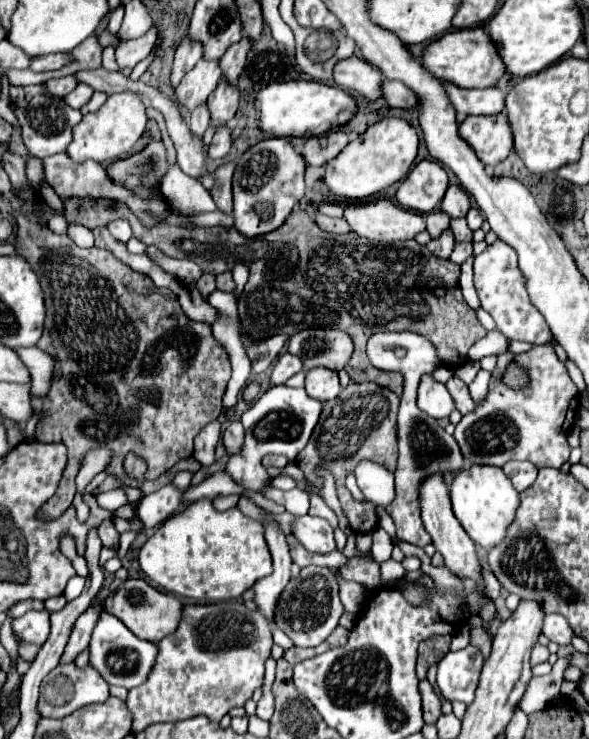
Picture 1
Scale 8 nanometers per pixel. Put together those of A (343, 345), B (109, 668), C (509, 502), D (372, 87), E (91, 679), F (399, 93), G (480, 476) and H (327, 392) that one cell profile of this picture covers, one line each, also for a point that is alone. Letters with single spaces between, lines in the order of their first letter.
A
B
C G
D
E
F
H

